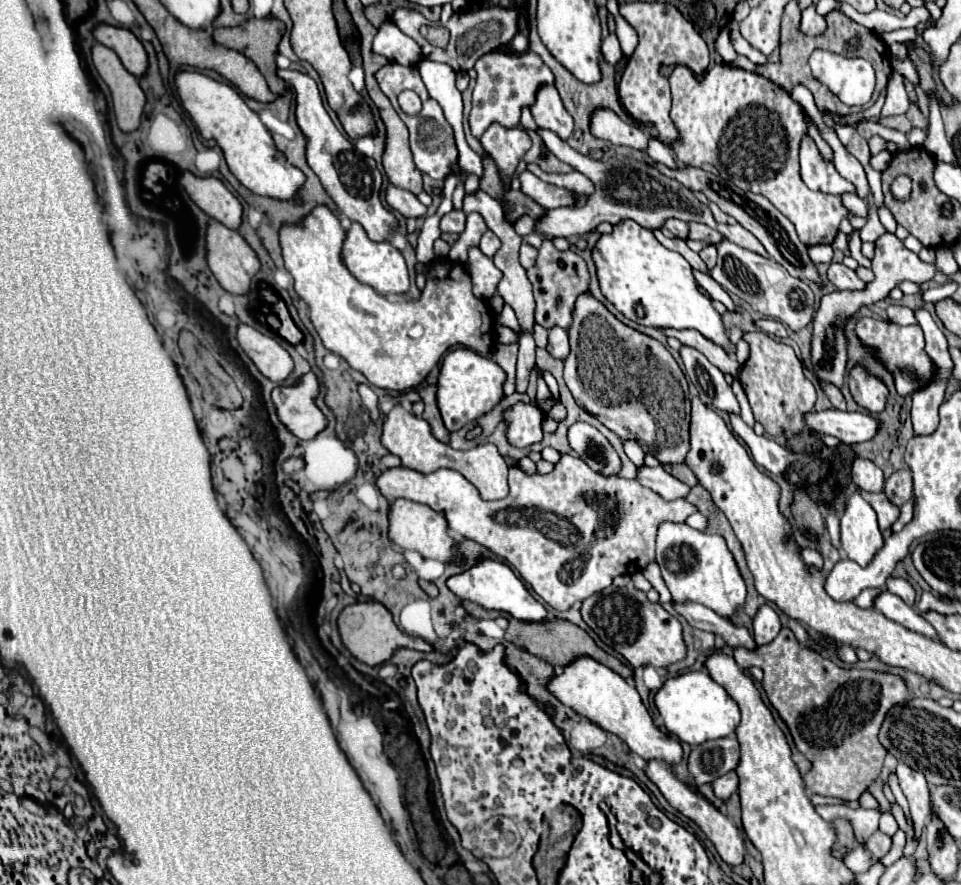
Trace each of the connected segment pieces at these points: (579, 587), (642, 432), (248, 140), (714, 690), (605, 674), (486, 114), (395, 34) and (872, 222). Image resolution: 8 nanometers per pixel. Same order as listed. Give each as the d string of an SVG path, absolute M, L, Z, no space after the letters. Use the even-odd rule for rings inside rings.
M562 455L554 471L548 475L526 475L522 469L510 469L510 493L498 501L484 501L476 487L468 483L460 473L452 469L438 469L436 473L422 475L408 467L390 467L376 479L380 493L388 499L410 499L424 503L438 513L444 513L448 527L466 539L474 539L498 557L504 557L522 579L556 611L566 611L576 601L584 601L596 591L612 585L616 575L630 575L644 569L654 561L654 539L656 529L662 521L682 523L688 515L696 511L686 499L664 501L654 491L642 487L638 481L628 481L622 477L602 477L594 473L586 463L572 455Z
M582 293L578 299L580 303L576 303L572 311L572 325L568 329L568 335L572 335L574 329L578 331L578 355L574 353L574 335L572 335L570 355L564 361L566 363L564 381L570 393L574 395L576 403L586 411L590 411L604 427L608 427L620 439L632 439L642 447L646 455L656 455L656 459L662 465L682 465L686 461L690 441L688 435L690 393L688 381L682 375L678 363L658 339L648 337L618 321L604 307L604 303L592 297L592 293ZM620 341L624 341L626 349L622 347ZM642 355L652 355L662 365ZM658 425L660 425L660 439L658 439Z
M178 71L174 75L174 85L180 95L184 109L194 119L200 135L204 139L214 139L224 153L224 159L232 175L252 193L290 199L304 183L304 175L296 167L288 167L286 159L276 153L274 141L268 129L262 125L258 115L244 103L238 91L226 83L214 81L196 71Z
M688 671L678 677L666 679L666 683L654 695L654 705L668 733L688 745L700 745L710 739L726 737L734 733L736 725L740 723L740 709L736 701L704 671Z
M576 657L576 661L570 661L568 665L556 669L554 677L546 683L546 689L558 701L572 707L576 713L588 717L592 723L600 725L604 731L618 735L628 745L628 749L640 755L642 759L646 761L658 759L666 763L678 763L682 759L680 741L660 733L654 727L652 717L642 705L636 687L632 687L618 673L600 665L592 657Z
M492 51L482 55L476 65L474 65L478 79L476 87L478 93L472 99L472 111L468 117L470 131L476 139L486 131L486 127L494 121L506 125L506 127L516 127L520 123L520 109L530 107L536 95L536 89L546 83L554 83L552 71L542 63L542 59L532 53L502 53L502 51Z
M386 19L380 25L378 35L374 39L374 51L388 57L388 61L400 63L400 65L416 65L422 59L422 53L416 41L404 35L390 19Z
M870 207L870 209L868 209L868 223L860 229L862 241L876 241L876 239L878 239L880 235L884 235L884 233L886 233L886 229L884 229L884 225L882 225L880 219L878 219L876 209Z

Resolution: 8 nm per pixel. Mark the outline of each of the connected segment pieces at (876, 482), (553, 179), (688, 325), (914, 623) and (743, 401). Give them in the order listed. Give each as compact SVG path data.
M854 459L852 463L852 481L864 489L864 491L882 491L884 487L884 477L882 477L882 469L876 467L870 459Z
M526 163L526 169L530 169L534 175L538 175L546 183L560 185L564 189L578 191L582 195L592 195L592 181L588 181L588 177L584 177L582 173L576 173L576 169L570 173L544 173L536 163Z
M620 221L612 233L600 235L592 249L592 259L604 297L628 319L660 329L698 329L704 337L724 347L726 353L736 351L710 299L698 291L690 263L680 253L666 249L650 229L636 225L636 221Z
M880 591L880 595L874 599L874 609L880 611L890 621L904 625L910 631L916 631L930 639L936 639L934 627L926 619L922 619L920 613L916 613L916 609L908 607L898 595L894 595L890 591Z
M735 379L731 385L732 391L734 392L739 406L740 406L740 415L742 416L742 419L745 421L746 424L750 425L750 427L754 427L755 419L751 410L751 407L749 405L747 396L740 384L740 382Z

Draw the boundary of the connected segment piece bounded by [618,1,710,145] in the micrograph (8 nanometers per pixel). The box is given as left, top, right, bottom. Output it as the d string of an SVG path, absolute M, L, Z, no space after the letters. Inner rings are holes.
M660 1L624 3L620 5L620 15L636 29L640 37L640 43L622 73L622 81L618 87L620 103L628 111L628 115L632 115L636 121L652 123L658 129L660 139L666 145L672 145L680 139L680 133L676 125L672 125L672 119L670 119L670 103L672 103L670 85L668 85L668 79L660 75L660 67L686 65L697 76L702 76L710 67L708 45L700 37L700 33L696 33L694 25L688 19L684 19L682 13L670 3L660 3Z

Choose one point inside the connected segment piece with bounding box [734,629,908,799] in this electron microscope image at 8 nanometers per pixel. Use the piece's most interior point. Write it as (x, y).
(834, 715)

